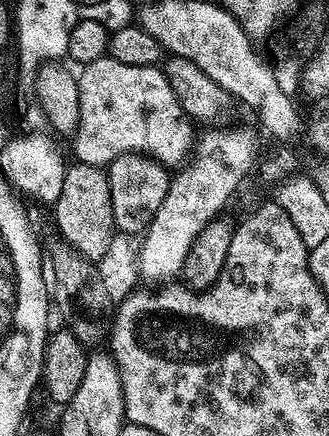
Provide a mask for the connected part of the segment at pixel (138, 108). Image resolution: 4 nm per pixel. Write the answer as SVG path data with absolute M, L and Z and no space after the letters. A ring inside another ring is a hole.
M108 55L82 66L77 78L80 119L73 134L76 162L107 167L126 153L145 153L168 167L188 160L197 133L191 130L192 118L181 107L162 68L133 67Z

